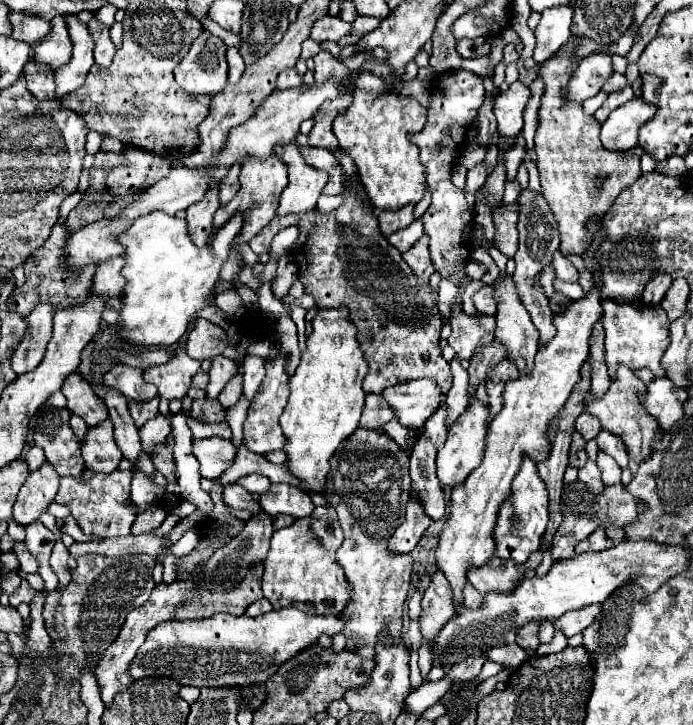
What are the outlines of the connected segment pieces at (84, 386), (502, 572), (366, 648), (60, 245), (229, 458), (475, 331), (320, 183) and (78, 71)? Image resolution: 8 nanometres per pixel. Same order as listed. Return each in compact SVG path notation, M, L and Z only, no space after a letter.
M74 372L66 378L66 382L62 384L62 394L68 400L66 408L72 414L82 416L88 426L96 426L108 418L106 404L102 402L102 398L98 398L98 394L92 392L90 382L82 378L80 372Z
M542 550L534 552L526 564L518 566L514 562L502 560L502 558L490 558L490 562L486 562L486 566L474 566L474 570L470 570L468 580L474 584L474 588L480 594L486 594L490 590L494 592L510 592L516 582L524 576L526 568L534 568L542 562Z
M354 430L330 460L330 474L322 496L330 502L344 530L344 544L336 560L354 586L350 606L342 612L346 650L356 650L364 658L374 656L378 634L388 628L392 638L400 638L402 612L410 588L412 556L390 554L388 540L402 522L402 510L410 500L408 454L380 430Z
M60 220L50 238L44 242L44 246L34 252L26 262L24 262L24 274L26 274L26 282L22 286L18 286L12 292L12 302L16 304L16 312L26 318L30 314L30 310L34 308L36 300L50 300L52 304L56 304L56 308L64 308L76 302L82 302L86 298L86 294L90 294L90 286L92 286L92 274L94 274L94 266L86 266L86 270L82 270L82 274L78 274L78 278L74 278L74 274L70 274L70 270L66 270L66 266L62 266L64 262L64 246L70 238L72 230L66 226L64 220Z
M212 436L212 438L194 440L192 454L200 462L200 474L204 478L214 480L214 478L222 476L234 464L236 446L232 444L232 440Z
M458 296L452 300L452 316L450 316L452 334L448 338L448 344L456 350L458 358L468 360L476 348L492 342L496 318L486 314L468 316L462 310L458 310L456 304L458 304Z
M296 144L276 146L273 151L288 166L288 186L282 190L278 214L304 214L306 210L316 210L316 200L328 182L328 174L308 166Z
M66 14L64 18L66 18L68 32L70 32L70 38L74 44L74 52L72 52L70 62L56 70L56 90L58 90L56 94L58 94L58 98L80 88L86 80L90 66L94 64L94 56L92 56L94 40L90 36L88 26L82 20L78 20L78 16L74 16L74 14Z

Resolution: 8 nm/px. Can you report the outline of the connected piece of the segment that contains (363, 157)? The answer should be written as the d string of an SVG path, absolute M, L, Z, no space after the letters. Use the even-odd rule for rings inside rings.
M370 72L358 76L352 96L352 104L344 114L338 114L332 130L340 148L348 150L358 166L370 202L380 210L398 210L404 204L420 202L426 182L424 166L418 158L418 146L414 146L408 136L416 134L426 124L426 108L420 106L416 98L390 90L382 78L376 78Z

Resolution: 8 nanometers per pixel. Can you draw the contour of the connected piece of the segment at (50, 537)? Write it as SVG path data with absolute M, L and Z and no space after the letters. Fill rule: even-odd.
M32 522L30 526L26 526L26 546L32 552L32 556L38 560L38 574L44 580L46 592L58 588L58 578L48 564L54 540L56 540L54 534L42 522Z

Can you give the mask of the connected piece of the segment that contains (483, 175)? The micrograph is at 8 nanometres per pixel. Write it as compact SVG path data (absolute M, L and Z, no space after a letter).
M478 164L476 168L468 170L464 190L466 190L466 192L470 192L470 194L476 194L476 192L478 192L478 188L480 188L480 186L486 182L486 178L488 178L488 172L486 172L484 164Z

